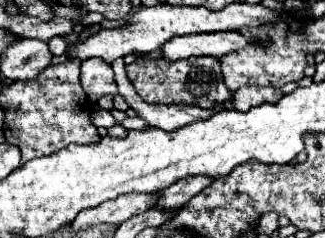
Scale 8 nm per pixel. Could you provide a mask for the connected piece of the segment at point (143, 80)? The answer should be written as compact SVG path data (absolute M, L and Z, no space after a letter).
M134 53L136 61L126 65L126 73L138 95L146 103L166 103L166 105L196 105L202 109L216 107L218 103L228 103L232 93L224 85L220 61L216 57L194 57L170 63L168 59L152 59Z

